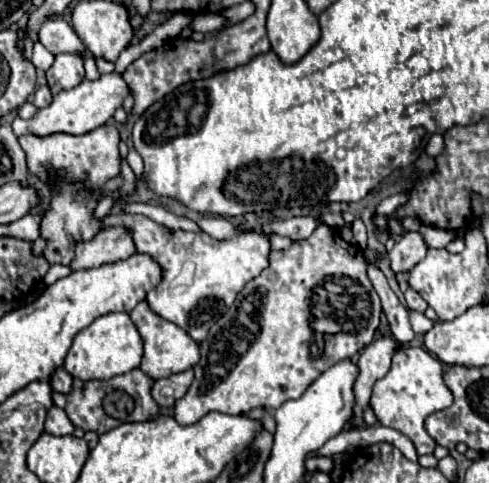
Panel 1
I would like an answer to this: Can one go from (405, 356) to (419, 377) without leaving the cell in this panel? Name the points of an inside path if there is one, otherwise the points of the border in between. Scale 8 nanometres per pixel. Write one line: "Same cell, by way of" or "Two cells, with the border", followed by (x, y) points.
Same cell, by way of (406, 369)

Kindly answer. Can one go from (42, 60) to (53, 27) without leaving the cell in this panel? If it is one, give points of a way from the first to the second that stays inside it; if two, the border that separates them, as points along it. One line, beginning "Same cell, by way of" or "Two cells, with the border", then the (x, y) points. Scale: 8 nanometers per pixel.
Two cells, with the border (36, 40), (39, 40), (50, 52), (52, 52), (52, 54), (55, 55)

